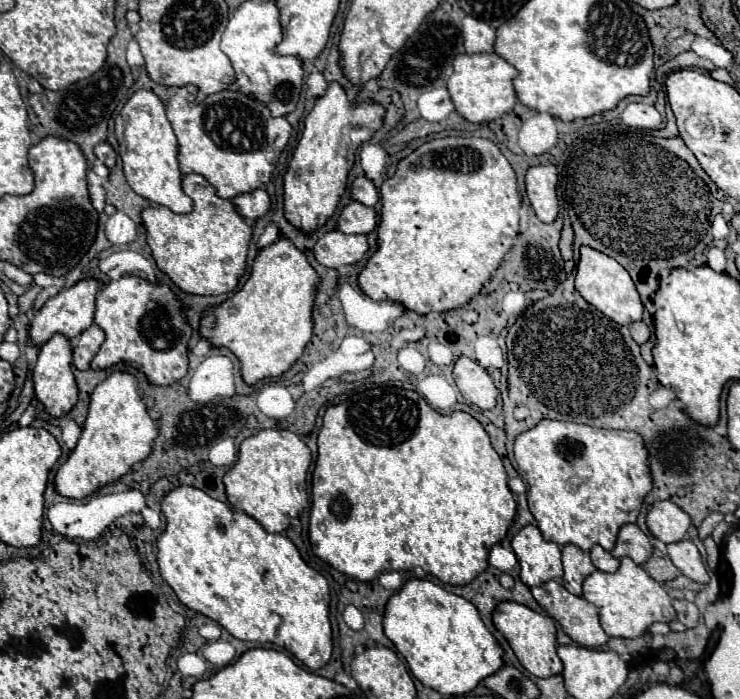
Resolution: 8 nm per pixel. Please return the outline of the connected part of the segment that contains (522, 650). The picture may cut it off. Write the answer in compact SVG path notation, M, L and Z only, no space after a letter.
M499 602L493 610L493 624L495 628L507 638L509 646L513 648L517 660L527 668L533 676L549 678L563 670L563 662L555 652L555 622L549 616L533 612L531 608L517 604L517 602Z

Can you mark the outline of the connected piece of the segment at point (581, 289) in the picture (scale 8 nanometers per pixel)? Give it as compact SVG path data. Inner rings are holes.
M581 246L581 256L579 256L577 274L575 274L575 290L599 312L603 312L607 318L619 324L631 324L635 320L641 320L643 316L643 304L639 300L639 294L635 290L635 284L629 272L617 260L611 260L611 256L599 250Z

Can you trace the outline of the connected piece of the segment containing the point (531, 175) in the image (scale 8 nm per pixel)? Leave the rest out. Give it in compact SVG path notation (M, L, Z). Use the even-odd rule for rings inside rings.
M553 164L531 166L525 176L527 198L541 222L553 222L557 216L557 168Z

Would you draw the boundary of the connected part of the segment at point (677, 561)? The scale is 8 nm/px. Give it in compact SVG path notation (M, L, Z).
M679 540L667 546L667 554L671 558L671 562L691 580L699 582L699 584L707 584L709 582L709 574L703 566L701 554L697 550L697 546L691 540Z

